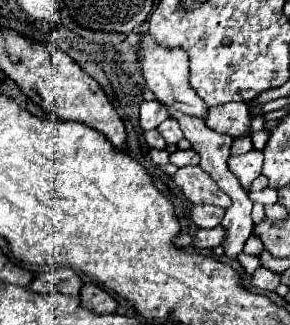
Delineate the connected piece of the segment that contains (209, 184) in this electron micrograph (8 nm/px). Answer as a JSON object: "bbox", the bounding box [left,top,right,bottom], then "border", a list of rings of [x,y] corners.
{"bbox":[173,167,231,207],"border":[[[181,167],[173,181],[177,183],[177,187],[183,189],[185,197],[199,205],[217,205],[217,207],[229,207],[231,199],[217,187],[217,183],[201,169],[201,167]]]}

